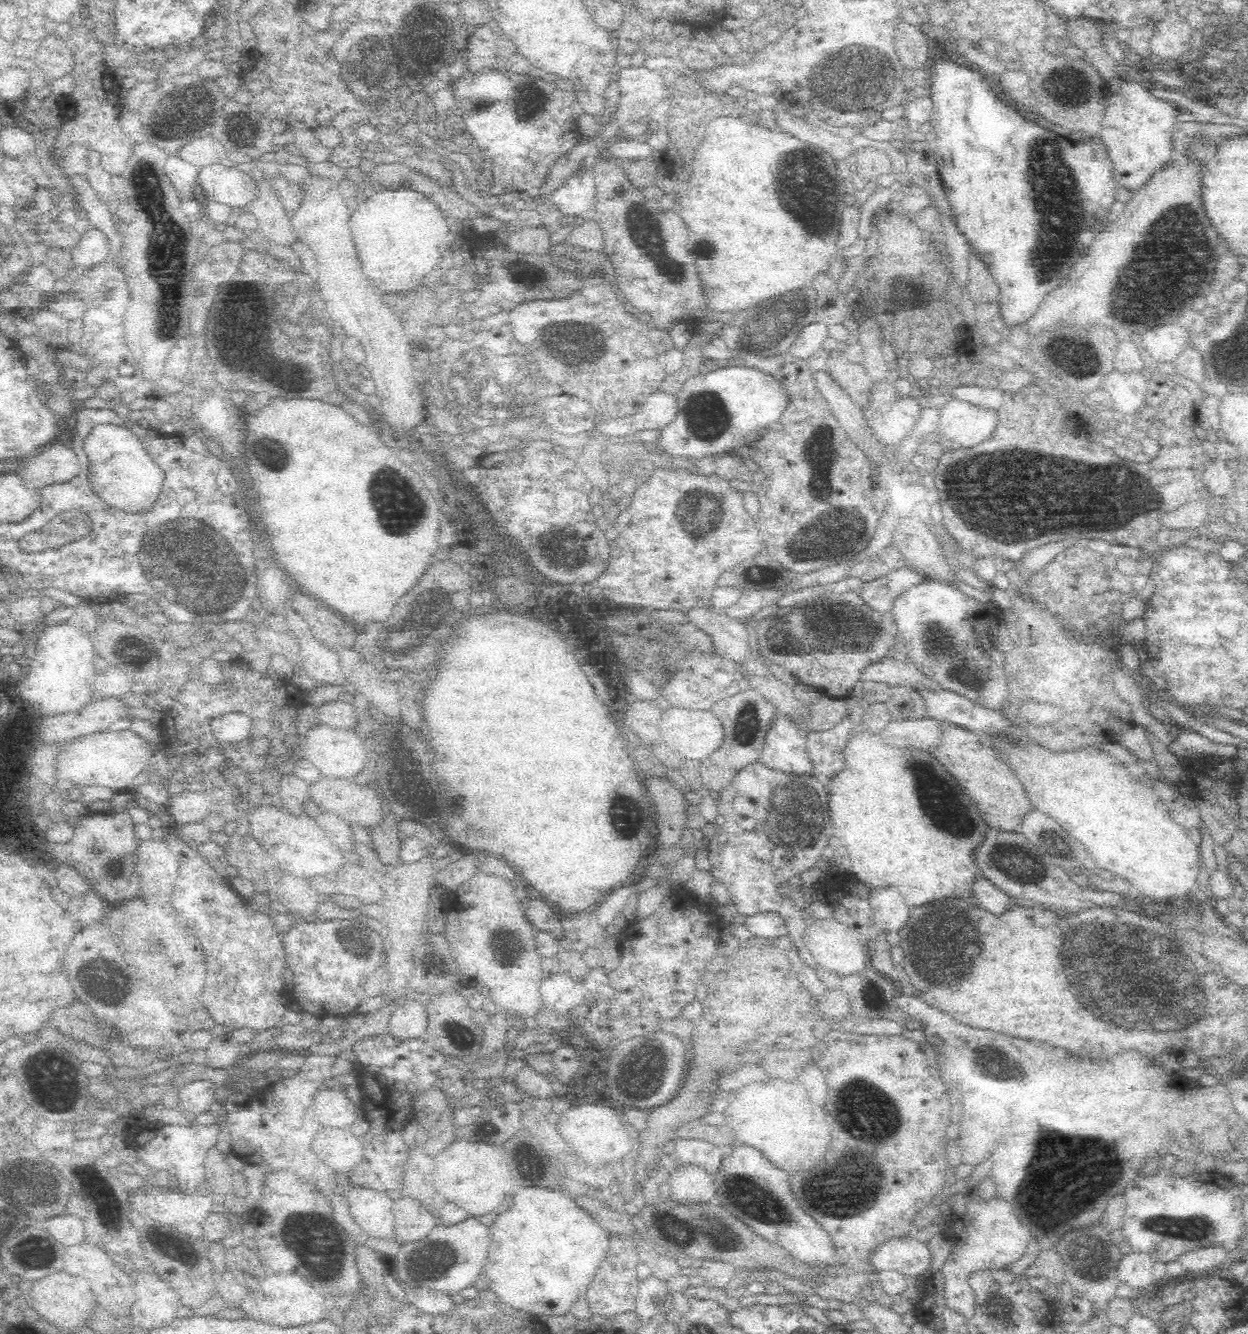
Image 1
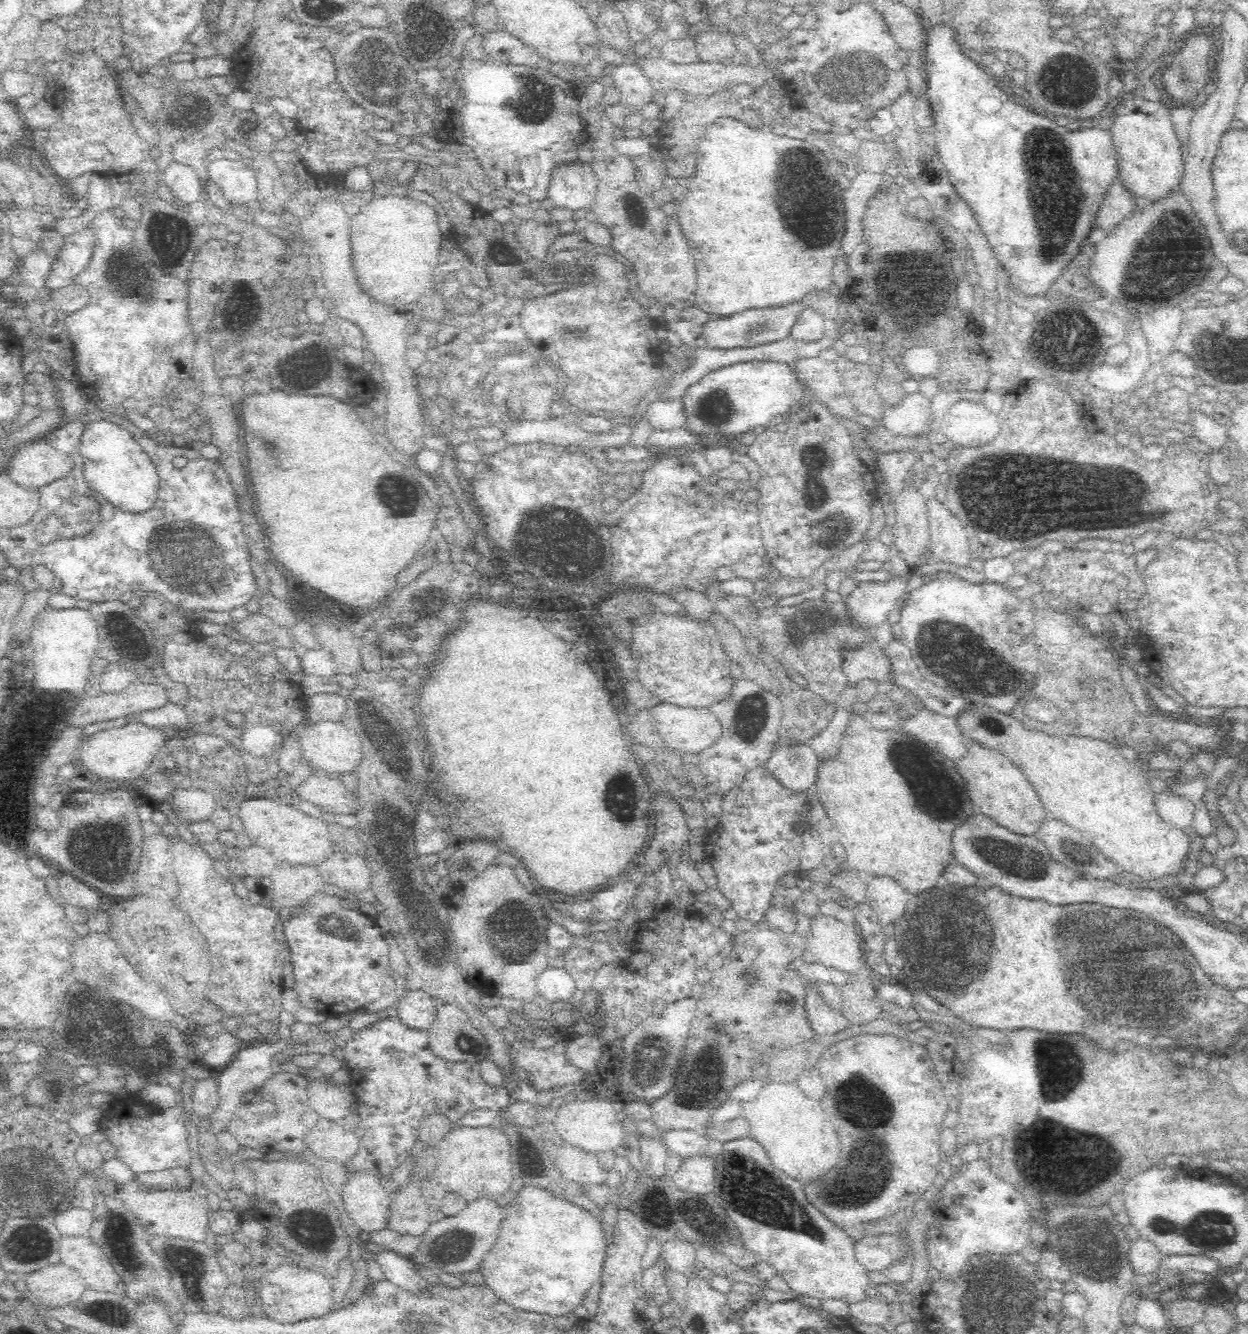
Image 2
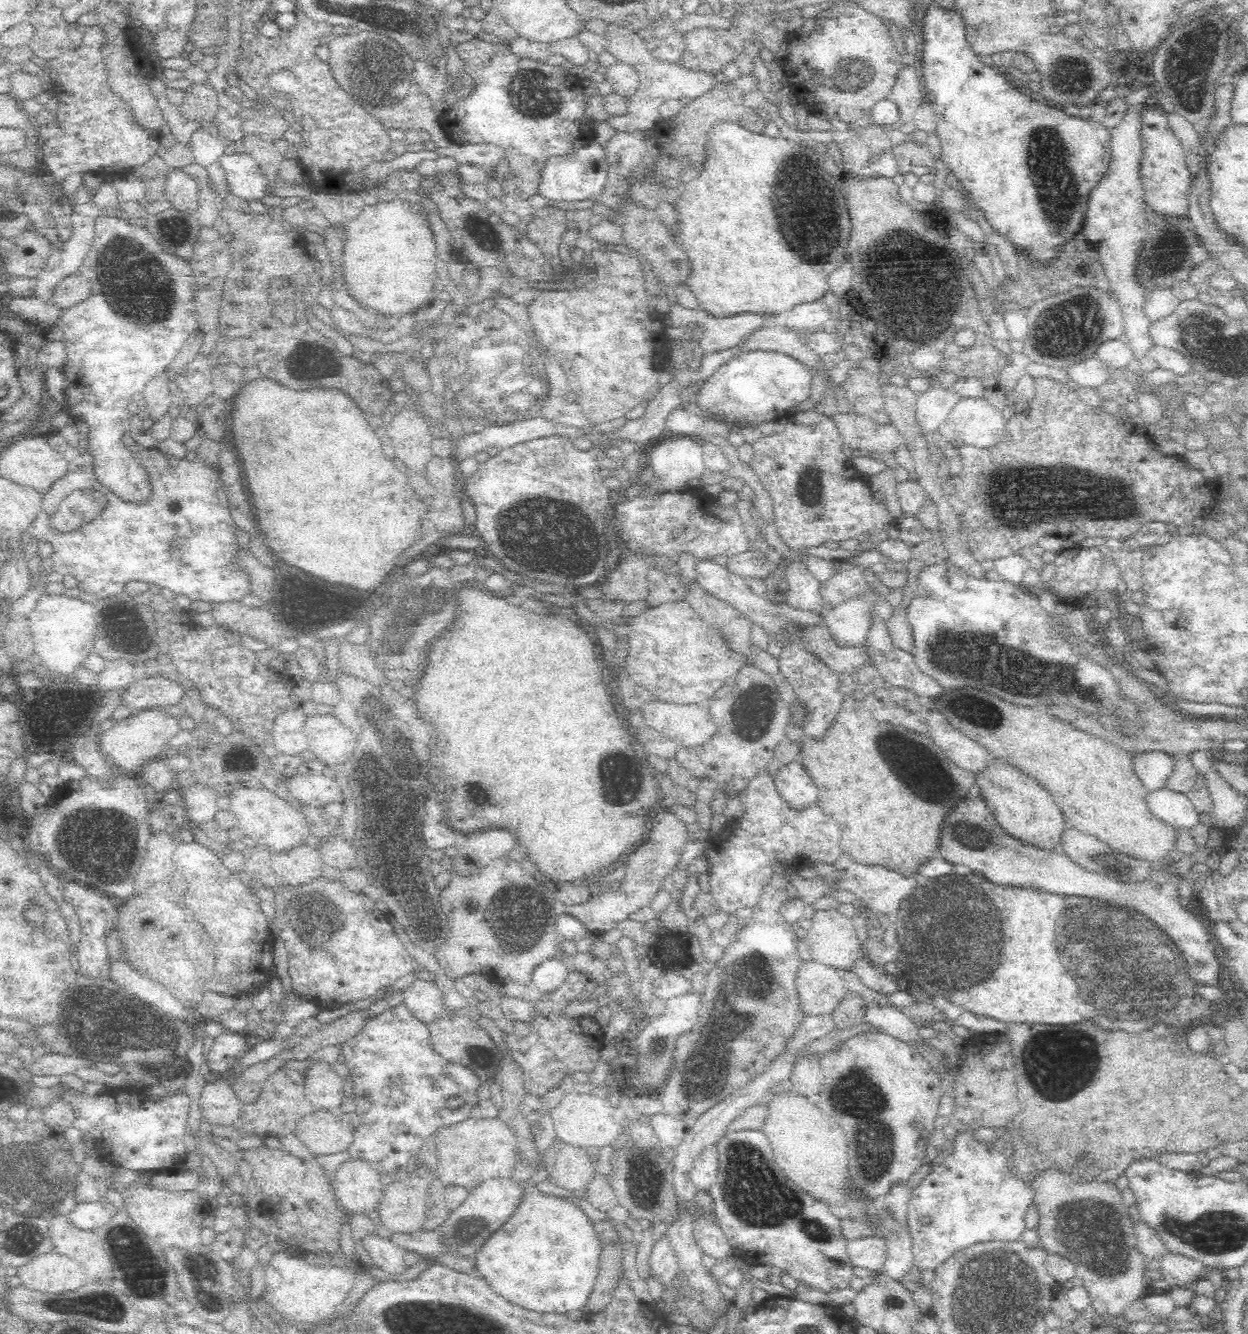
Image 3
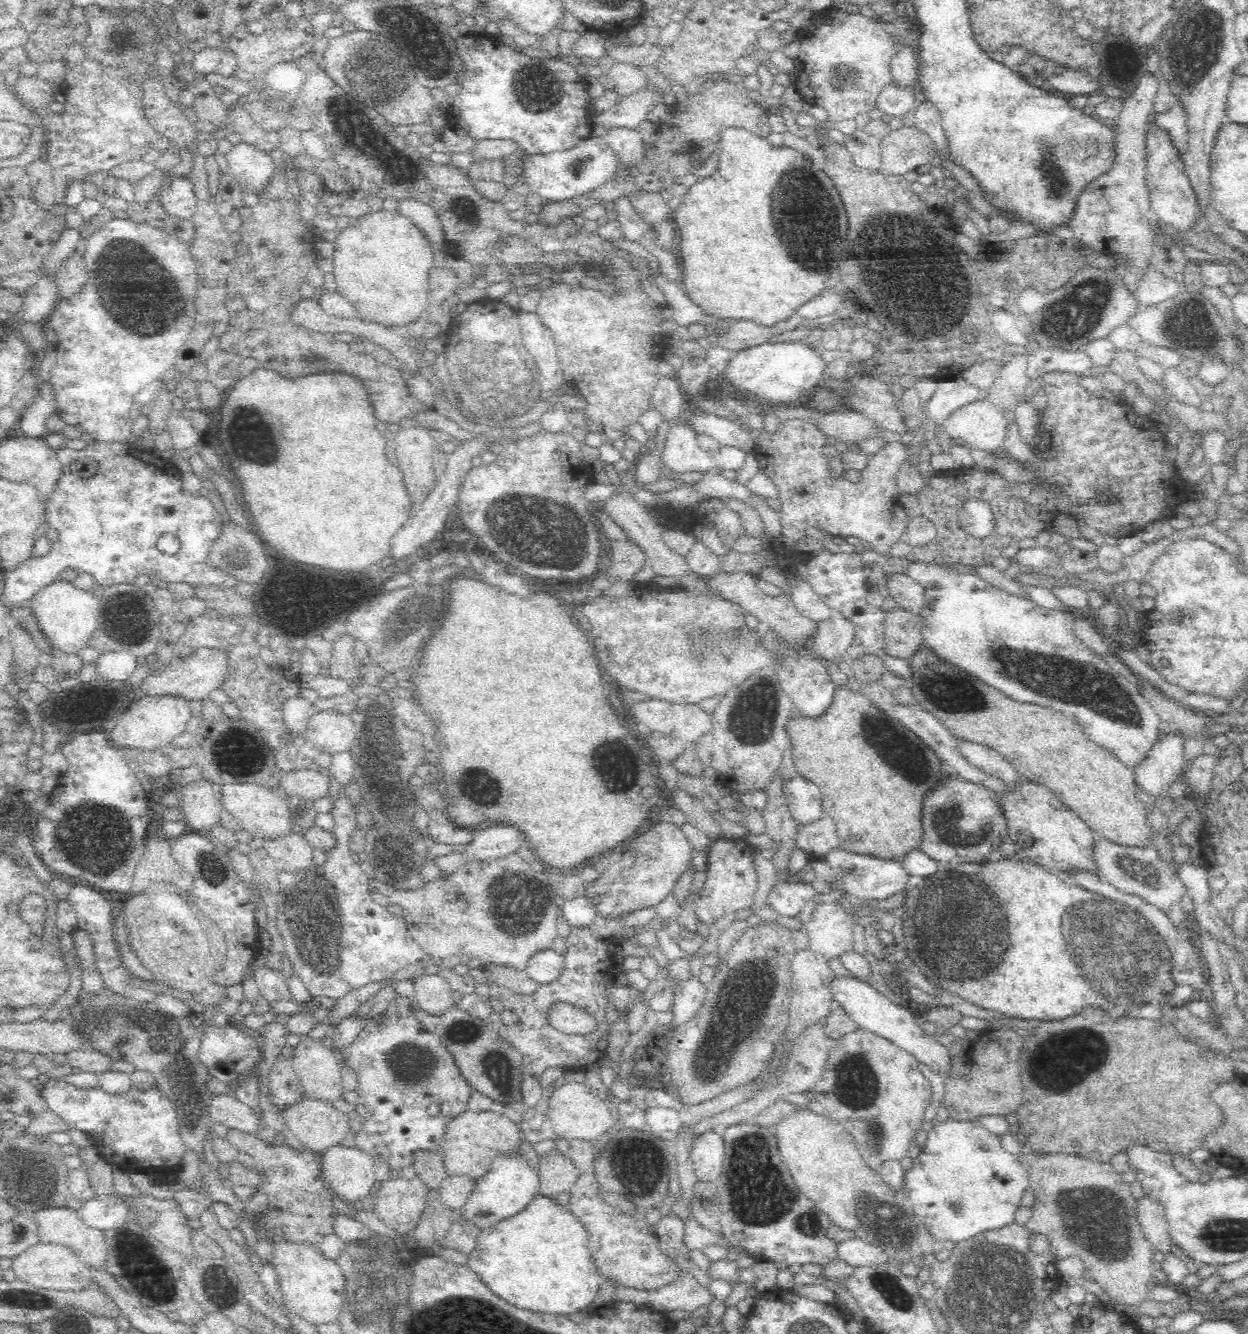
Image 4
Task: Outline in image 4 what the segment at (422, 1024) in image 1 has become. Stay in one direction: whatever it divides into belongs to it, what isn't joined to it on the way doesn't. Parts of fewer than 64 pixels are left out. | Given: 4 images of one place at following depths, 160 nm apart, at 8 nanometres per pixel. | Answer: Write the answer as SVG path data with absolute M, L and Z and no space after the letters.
M416 975L413 980L414 991L411 1000L416 1010L438 1016L448 1007L455 1005L456 995L449 984L438 975Z

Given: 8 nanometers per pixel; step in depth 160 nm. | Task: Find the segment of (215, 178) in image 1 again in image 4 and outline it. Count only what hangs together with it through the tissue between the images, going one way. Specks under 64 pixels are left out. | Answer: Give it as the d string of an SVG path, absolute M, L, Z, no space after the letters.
M242 141L224 156L227 164L230 164L230 176L238 182L242 192L262 194L268 188L274 174L270 155L266 156L254 148L254 145L250 146Z

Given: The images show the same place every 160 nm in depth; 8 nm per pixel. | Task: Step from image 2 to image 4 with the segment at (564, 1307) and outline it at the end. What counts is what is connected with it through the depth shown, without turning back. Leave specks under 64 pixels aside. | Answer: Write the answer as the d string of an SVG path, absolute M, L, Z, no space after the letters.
M537 1194L520 1214L482 1231L467 1264L496 1296L518 1308L570 1315L591 1306L602 1280L588 1240L588 1230L570 1212L568 1204Z

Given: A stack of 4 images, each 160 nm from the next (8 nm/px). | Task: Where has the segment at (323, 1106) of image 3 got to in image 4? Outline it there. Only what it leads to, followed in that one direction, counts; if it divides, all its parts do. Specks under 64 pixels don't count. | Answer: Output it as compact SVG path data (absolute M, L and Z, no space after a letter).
M308 1037L302 1038L294 1048L290 1063L309 1098L326 1103L342 1098L341 1068L335 1053Z

